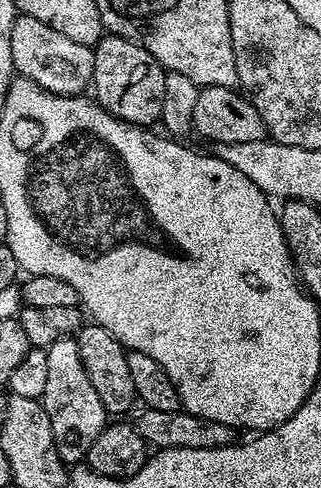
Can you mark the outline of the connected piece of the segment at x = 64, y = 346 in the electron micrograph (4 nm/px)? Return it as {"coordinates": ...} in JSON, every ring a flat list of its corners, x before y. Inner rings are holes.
{"coordinates":[[73,337,59,339,59,343,47,351,47,391,43,391,40,402,47,411,47,419,51,419,53,424,53,438,61,460,69,467,84,462,91,443,95,443,105,430,107,414,95,387,91,387,91,379,87,379,83,359,79,359,79,347]]}

